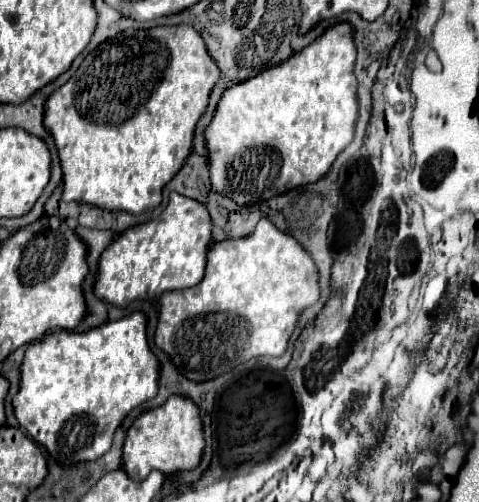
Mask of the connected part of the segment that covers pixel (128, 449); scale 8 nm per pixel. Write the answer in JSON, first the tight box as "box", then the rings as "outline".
{"box":[123,395,205,481],"outline":[[[171,395],[161,407],[145,411],[139,415],[127,431],[123,443],[123,471],[129,479],[143,481],[151,471],[175,473],[175,471],[191,471],[199,465],[201,453],[205,447],[199,407],[189,401],[189,397]]]}

